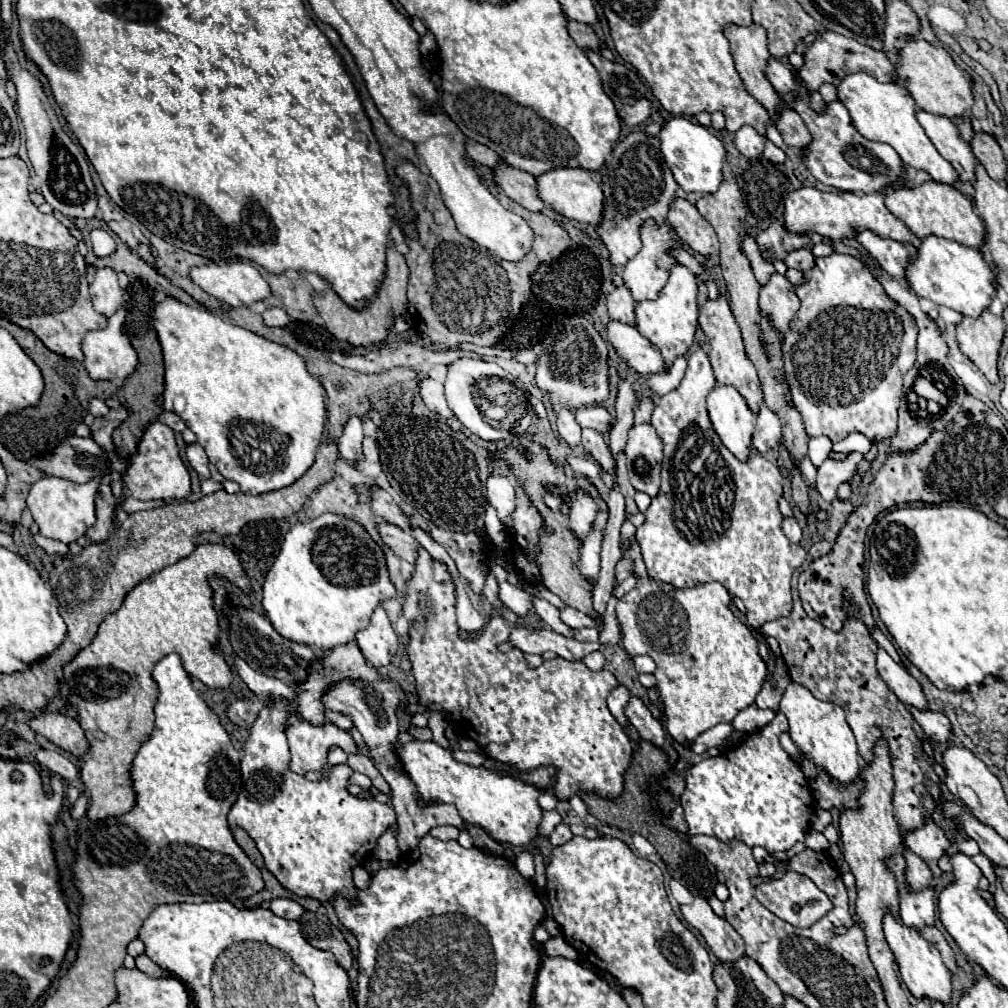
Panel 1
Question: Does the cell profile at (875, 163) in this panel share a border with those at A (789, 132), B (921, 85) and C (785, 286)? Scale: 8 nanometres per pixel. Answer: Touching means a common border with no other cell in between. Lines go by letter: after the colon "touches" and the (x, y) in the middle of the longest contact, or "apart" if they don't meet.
A: touches (805, 124)
B: apart
C: apart

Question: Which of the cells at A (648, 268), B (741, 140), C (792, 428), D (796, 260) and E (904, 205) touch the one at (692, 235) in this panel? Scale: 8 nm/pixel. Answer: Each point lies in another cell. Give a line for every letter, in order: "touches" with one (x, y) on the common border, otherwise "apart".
A: touches (674, 230)
B: apart
C: touches (711, 226)
D: apart
E: apart

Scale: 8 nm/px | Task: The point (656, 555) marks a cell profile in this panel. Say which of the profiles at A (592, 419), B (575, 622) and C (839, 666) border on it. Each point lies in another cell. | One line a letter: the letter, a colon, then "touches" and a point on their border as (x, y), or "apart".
A: apart
B: apart
C: touches (777, 618)

